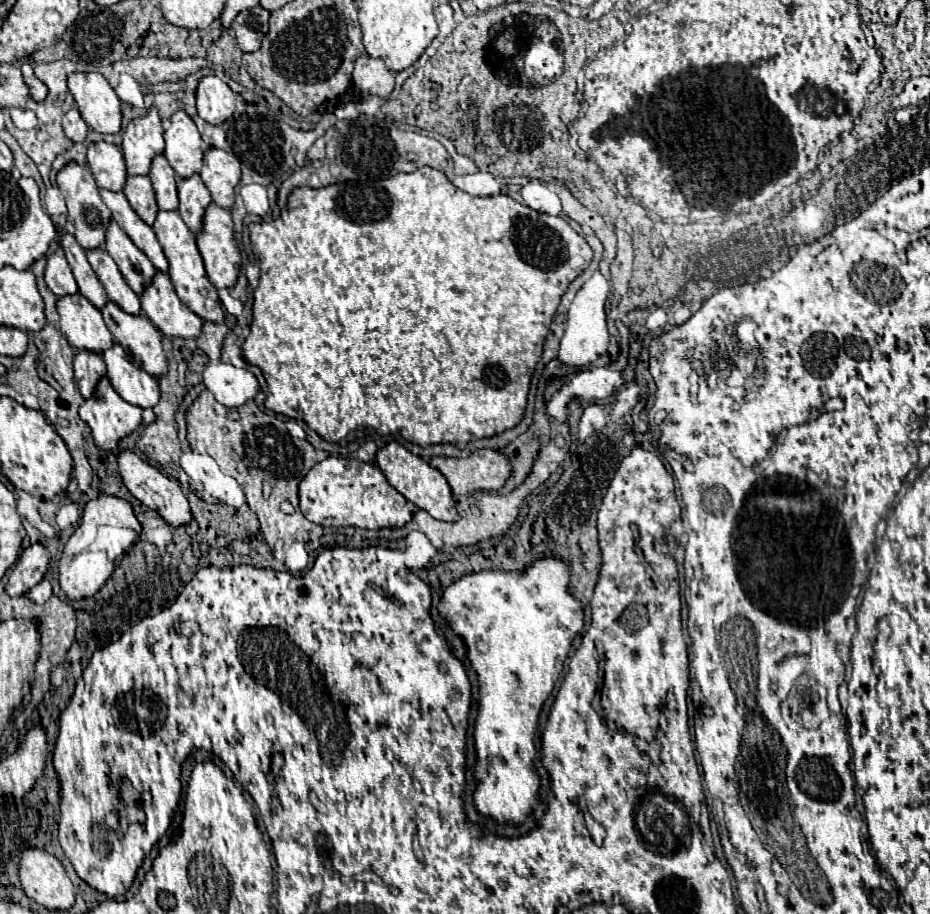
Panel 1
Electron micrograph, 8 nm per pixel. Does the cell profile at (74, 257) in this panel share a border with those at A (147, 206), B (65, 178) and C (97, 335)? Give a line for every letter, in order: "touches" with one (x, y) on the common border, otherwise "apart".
A: apart
B: touches (77, 242)
C: touches (88, 301)

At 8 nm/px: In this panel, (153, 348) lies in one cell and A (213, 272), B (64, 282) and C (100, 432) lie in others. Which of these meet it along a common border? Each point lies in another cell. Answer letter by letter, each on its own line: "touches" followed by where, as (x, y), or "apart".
A: apart
B: apart
C: apart

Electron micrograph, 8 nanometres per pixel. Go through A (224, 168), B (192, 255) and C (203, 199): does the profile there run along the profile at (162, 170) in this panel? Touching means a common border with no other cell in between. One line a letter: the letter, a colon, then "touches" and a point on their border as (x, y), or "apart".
A: apart
B: touches (168, 210)
C: touches (177, 193)

